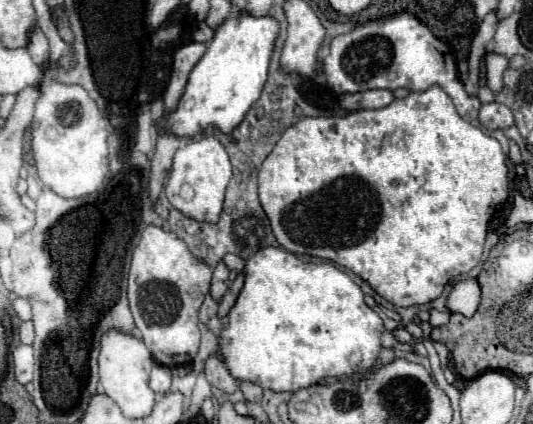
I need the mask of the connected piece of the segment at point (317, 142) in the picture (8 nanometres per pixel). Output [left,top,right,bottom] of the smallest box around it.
[258,85,508,307]

